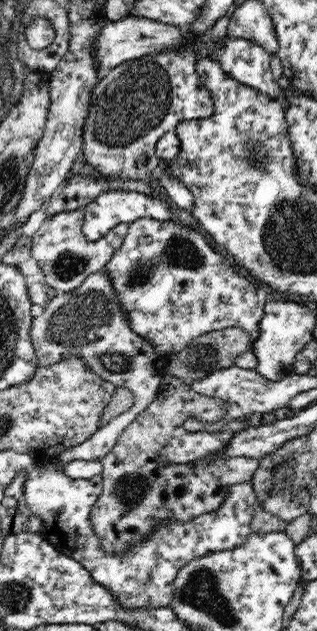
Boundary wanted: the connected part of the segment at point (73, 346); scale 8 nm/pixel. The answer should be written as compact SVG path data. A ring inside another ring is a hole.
M106 269L90 274L78 288L68 293L52 294L43 313L33 319L30 337L40 368L70 357L80 357L87 362L90 371L94 371L102 380L117 387L129 388L134 393L135 401L130 410L110 420L105 427L100 427L82 444L58 454L55 465L63 470L73 460L101 461L112 450L122 431L154 400L169 358L162 356L152 343L130 329L128 315L122 309L120 297L112 287Z

